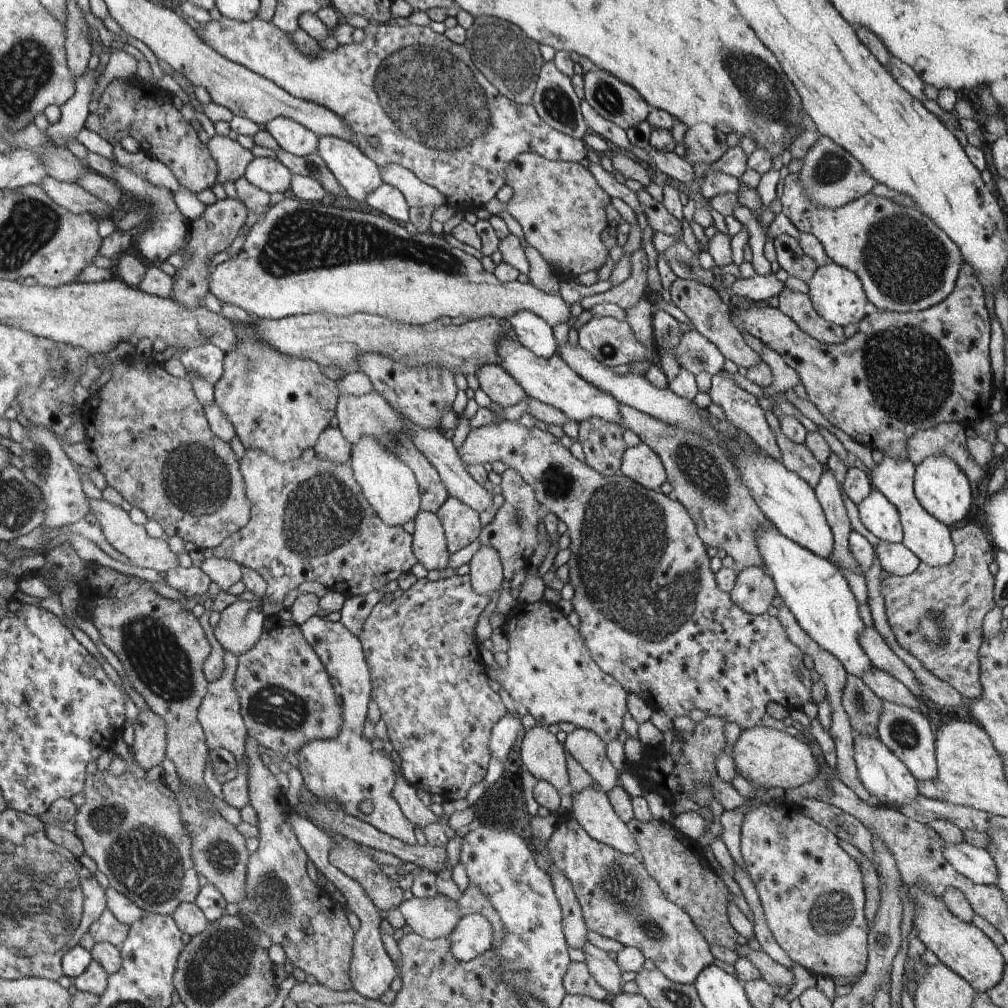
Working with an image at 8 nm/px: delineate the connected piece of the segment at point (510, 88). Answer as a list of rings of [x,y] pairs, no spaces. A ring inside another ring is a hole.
[[[488,16],[474,17],[474,24],[466,31],[464,48],[474,60],[474,66],[503,95],[518,105],[531,105],[537,89],[537,80],[546,64],[542,44],[522,34],[518,26]],[[480,56],[484,60],[480,60]]]

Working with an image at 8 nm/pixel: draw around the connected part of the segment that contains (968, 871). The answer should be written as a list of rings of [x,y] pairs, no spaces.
[[[965,841],[960,844],[945,843],[944,858],[959,874],[975,884],[998,884],[998,868],[987,850]]]

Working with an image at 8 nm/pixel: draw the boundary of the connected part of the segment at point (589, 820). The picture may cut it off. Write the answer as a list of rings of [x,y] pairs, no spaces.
[[[586,788],[572,796],[570,813],[593,840],[610,848],[638,856],[638,845],[629,826],[618,817],[607,793]]]

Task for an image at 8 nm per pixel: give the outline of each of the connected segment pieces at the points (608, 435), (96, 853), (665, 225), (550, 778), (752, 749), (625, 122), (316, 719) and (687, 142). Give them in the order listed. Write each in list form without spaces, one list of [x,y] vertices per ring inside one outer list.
[[[600,418],[579,423],[579,442],[586,454],[586,464],[598,473],[613,476],[619,473],[622,454],[627,446],[622,438],[623,428]]]
[[[108,771],[93,774],[93,781],[86,790],[86,802],[77,810],[74,817],[75,834],[85,846],[85,854],[98,866],[98,870],[105,874],[110,886],[120,893],[124,893],[130,901],[144,912],[172,915],[182,902],[196,903],[198,895],[198,876],[194,870],[192,858],[192,838],[181,820],[181,809],[178,800],[167,785],[136,780],[132,774],[123,773],[114,776]]]
[[[643,189],[635,193],[642,204],[642,210],[654,232],[661,232],[670,236],[680,237],[683,224],[678,222],[676,216],[672,216],[663,206],[663,202],[656,202],[648,192]]]
[[[537,725],[524,732],[520,746],[522,747],[520,758],[522,758],[527,774],[532,774],[532,777],[538,781],[552,784],[558,791],[569,784],[569,758],[562,743],[562,736],[554,736],[550,730]]]
[[[760,725],[758,728],[742,730],[740,738],[729,750],[736,770],[749,782],[764,788],[796,789],[812,782],[820,772],[820,765],[811,747],[785,730],[775,730]]]
[[[602,70],[583,76],[585,100],[602,118],[626,131],[648,119],[652,106],[628,84]]]
[[[268,618],[263,636],[245,654],[237,657],[235,688],[239,695],[240,714],[248,737],[264,749],[276,754],[297,753],[308,743],[332,740],[342,728],[341,702],[329,672],[322,665],[316,650],[305,640],[300,626],[294,621]]]
[[[708,124],[688,128],[683,141],[686,162],[694,166],[696,163],[708,164],[718,161],[729,150],[726,137]]]

